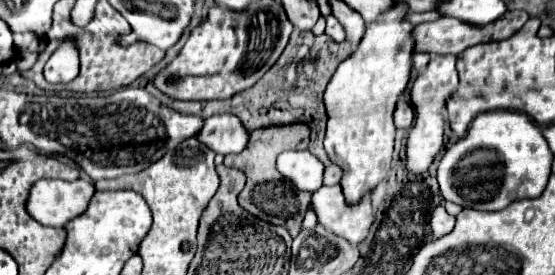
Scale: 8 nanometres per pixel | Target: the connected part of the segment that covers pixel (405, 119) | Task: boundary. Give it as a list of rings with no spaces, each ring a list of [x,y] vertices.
[[[404,97],[404,99],[398,101],[396,111],[394,111],[394,123],[396,123],[396,129],[408,131],[408,129],[412,127],[412,121],[414,121],[414,109],[412,109],[412,103]]]

